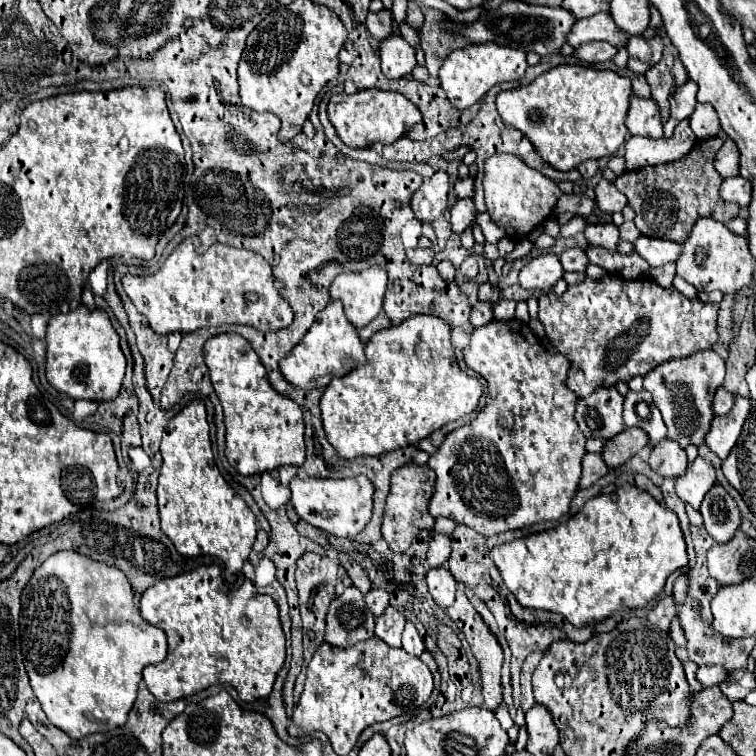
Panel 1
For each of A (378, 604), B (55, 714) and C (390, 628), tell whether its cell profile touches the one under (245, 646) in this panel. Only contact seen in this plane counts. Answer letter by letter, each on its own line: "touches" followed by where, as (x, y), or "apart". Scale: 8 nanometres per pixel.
A: apart
B: touches (161, 630)
C: apart

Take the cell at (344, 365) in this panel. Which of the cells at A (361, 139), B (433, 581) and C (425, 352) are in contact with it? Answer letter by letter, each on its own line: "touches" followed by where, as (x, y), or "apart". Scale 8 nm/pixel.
A: apart
B: apart
C: touches (345, 374)

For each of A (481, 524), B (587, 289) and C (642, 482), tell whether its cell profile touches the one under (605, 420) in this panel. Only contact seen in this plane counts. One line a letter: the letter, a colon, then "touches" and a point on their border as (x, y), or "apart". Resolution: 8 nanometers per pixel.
A: touches (577, 421)
B: touches (596, 390)
C: apart

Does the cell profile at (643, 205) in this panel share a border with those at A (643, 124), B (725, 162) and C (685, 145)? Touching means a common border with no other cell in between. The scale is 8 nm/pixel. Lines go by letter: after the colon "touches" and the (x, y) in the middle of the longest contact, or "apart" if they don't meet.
A: apart
B: touches (713, 161)
C: touches (664, 162)

